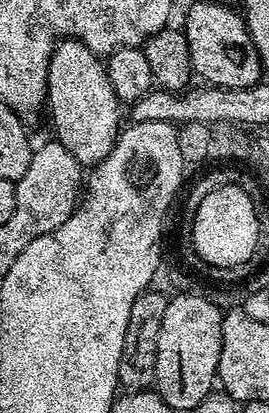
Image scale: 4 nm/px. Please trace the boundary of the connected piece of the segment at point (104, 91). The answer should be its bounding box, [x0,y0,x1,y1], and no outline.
[46,38,121,168]

